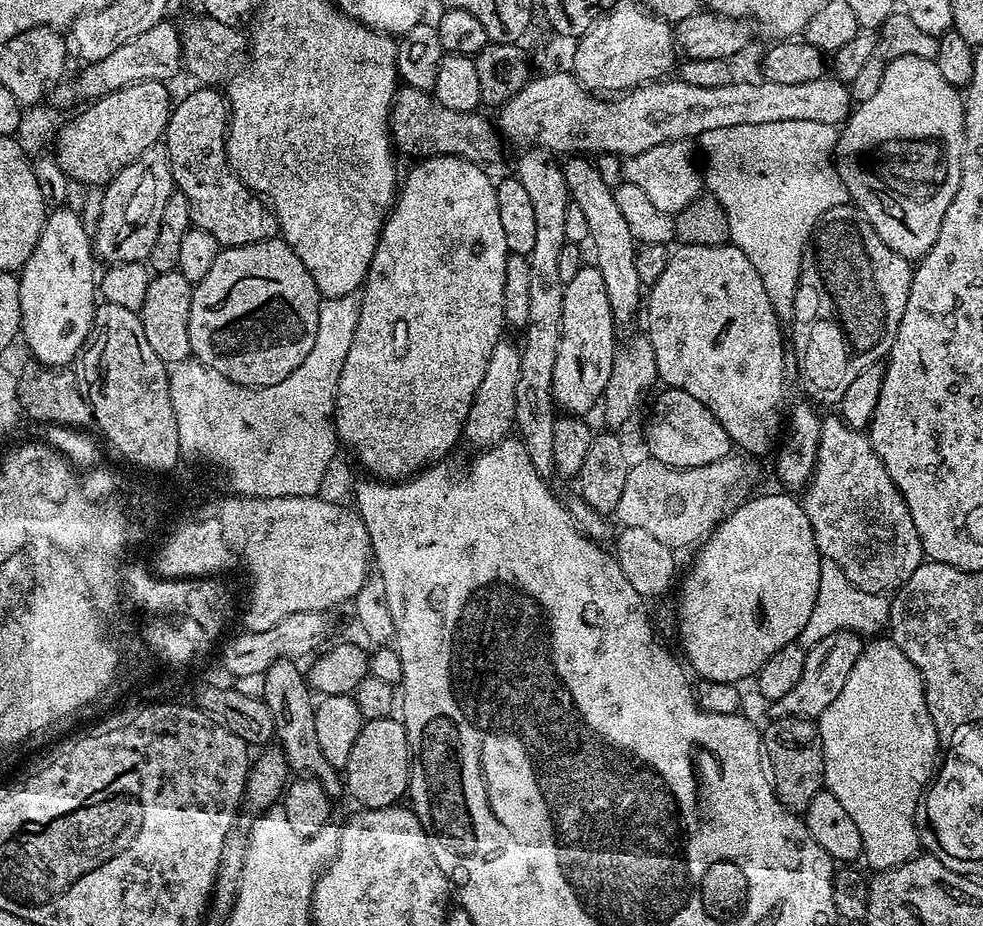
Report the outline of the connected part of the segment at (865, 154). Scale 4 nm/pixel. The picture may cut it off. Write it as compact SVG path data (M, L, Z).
M903 56L892 60L882 74L882 82L878 82L878 90L870 98L859 101L853 107L849 117L839 129L834 149L836 171L839 172L842 182L846 186L851 203L859 208L869 222L874 226L878 238L890 246L899 256L905 256L908 261L919 261L926 255L930 246L934 246L934 238L938 238L938 230L942 230L942 218L946 218L946 210L950 210L950 202L954 202L954 194L958 194L960 185L960 171L964 157L964 96L961 89L955 88L946 78L942 78L935 60L918 58L917 56Z

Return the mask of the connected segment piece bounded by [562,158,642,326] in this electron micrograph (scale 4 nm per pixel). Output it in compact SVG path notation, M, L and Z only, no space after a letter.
M568 158L563 161L564 177L566 178L566 186L571 203L576 204L582 210L586 223L590 225L590 234L588 240L592 248L596 251L596 260L594 267L602 274L602 282L606 282L606 298L610 298L610 310L612 311L612 319L617 325L624 326L636 316L636 311L642 308L642 285L638 278L638 269L634 266L634 258L636 257L636 249L638 241L632 237L630 226L626 223L626 218L622 218L622 210L618 210L618 202L614 189L606 186L606 182L602 182L602 174L598 174L595 163L588 158Z

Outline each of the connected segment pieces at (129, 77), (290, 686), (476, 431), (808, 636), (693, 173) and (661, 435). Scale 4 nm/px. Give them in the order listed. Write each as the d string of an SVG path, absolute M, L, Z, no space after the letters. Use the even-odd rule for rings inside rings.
M171 22L159 24L146 30L146 34L138 34L138 38L130 38L130 42L118 46L114 54L106 54L106 58L85 63L81 68L84 69L76 80L76 92L84 102L99 100L101 96L138 82L147 80L172 82L172 79L182 72L180 29Z
M285 658L274 662L264 671L262 699L274 718L275 737L280 740L278 746L288 759L289 769L296 774L313 776L320 781L329 796L336 798L339 797L339 792L342 792L342 776L337 769L330 766L330 762L326 762L326 754L322 754L322 746L318 746L318 734L314 730L314 693L308 683L305 669L300 669L296 664L299 663L295 659Z
M502 338L494 346L494 354L486 362L486 374L478 385L478 394L470 406L470 414L464 423L465 441L476 447L476 450L492 448L502 440L513 435L516 426L516 403L518 402L518 369L522 367L520 348L512 345L508 338Z
M821 559L820 573L818 574L818 598L814 602L814 610L810 610L810 618L806 622L806 626L802 626L799 643L811 646L822 642L822 638L827 638L835 632L883 633L880 631L885 631L888 623L889 603L887 595L866 593L858 586L854 586L854 583L846 578L846 574L842 572L837 562Z
M691 139L671 140L658 146L650 146L650 150L642 150L642 154L627 157L623 166L625 181L639 186L653 206L658 206L658 210L669 214L681 212L683 208L690 206L690 202L694 202L694 198L701 195L705 187L702 164Z
M665 387L663 391L653 402L652 413L648 416L648 429L644 432L644 440L648 443L647 455L671 468L693 468L718 462L722 455L718 418L714 418L698 398L686 394L686 390Z

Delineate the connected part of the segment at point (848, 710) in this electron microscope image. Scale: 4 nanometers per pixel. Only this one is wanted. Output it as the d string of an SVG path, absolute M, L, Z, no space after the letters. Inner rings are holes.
M873 640L876 640L873 644L865 643L861 647L854 670L850 670L838 698L834 698L834 702L830 702L818 718L818 727L824 755L824 788L842 802L854 826L858 826L858 834L862 834L863 855L866 860L868 856L869 866L872 870L883 870L896 868L921 851L916 812L918 816L922 797L933 779L941 743L936 736L936 724L926 706L922 674L914 662L898 650L893 640Z

